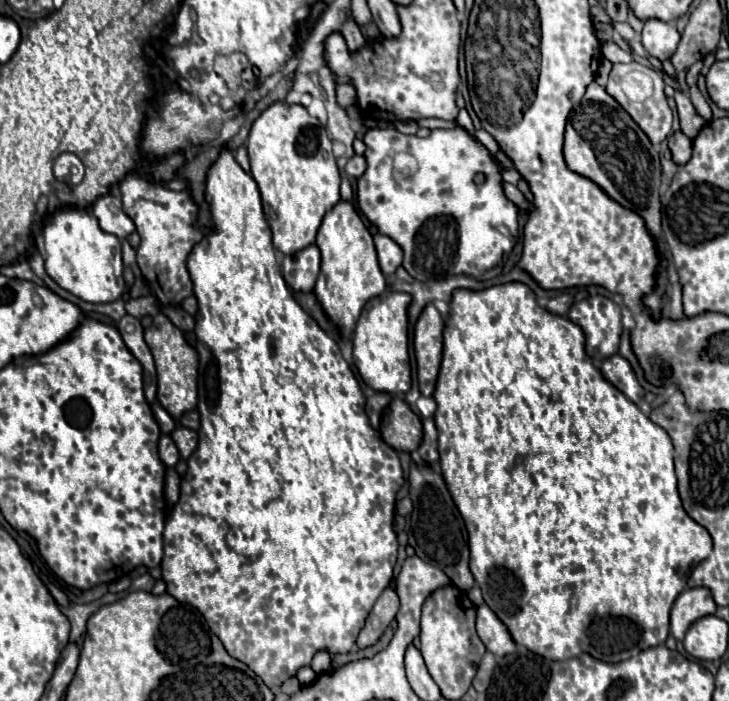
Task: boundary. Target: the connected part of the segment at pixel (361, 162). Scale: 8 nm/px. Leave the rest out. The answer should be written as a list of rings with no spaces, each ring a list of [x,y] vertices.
[[[353,156],[347,164],[345,164],[345,172],[353,178],[359,178],[363,172],[365,172],[365,158],[363,156]]]

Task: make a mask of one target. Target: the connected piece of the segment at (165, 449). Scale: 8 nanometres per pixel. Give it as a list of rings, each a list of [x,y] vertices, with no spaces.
[[[163,434],[159,440],[159,456],[161,456],[161,462],[169,468],[173,468],[179,460],[179,450],[175,448],[175,442],[167,434]]]

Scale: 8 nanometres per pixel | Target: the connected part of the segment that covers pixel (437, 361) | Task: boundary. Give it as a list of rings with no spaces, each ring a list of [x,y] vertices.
[[[427,304],[415,322],[413,348],[417,360],[419,390],[423,396],[433,396],[435,390],[443,352],[443,326],[445,322],[433,304]]]

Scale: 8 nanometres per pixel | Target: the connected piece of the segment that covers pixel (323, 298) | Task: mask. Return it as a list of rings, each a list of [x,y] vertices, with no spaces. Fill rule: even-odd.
[[[339,202],[331,212],[327,212],[319,226],[315,244],[321,252],[321,274],[313,292],[321,310],[339,330],[337,336],[347,342],[355,330],[363,306],[371,298],[381,296],[387,288],[385,276],[375,256],[375,244],[369,230],[349,202]]]

